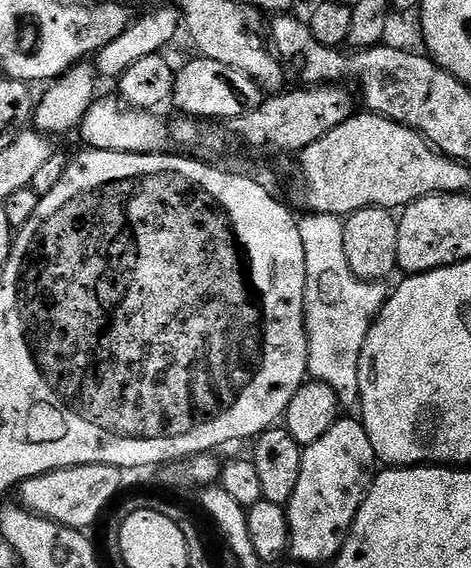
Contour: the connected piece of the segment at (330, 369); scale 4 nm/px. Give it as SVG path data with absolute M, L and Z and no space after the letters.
M308 212L303 216L298 221L298 236L302 236L302 252L306 252L304 327L308 333L308 378L330 384L341 407L355 407L360 400L358 364L362 344L366 344L372 322L380 315L390 290L383 281L365 282L354 276L346 260L345 219L341 215Z

